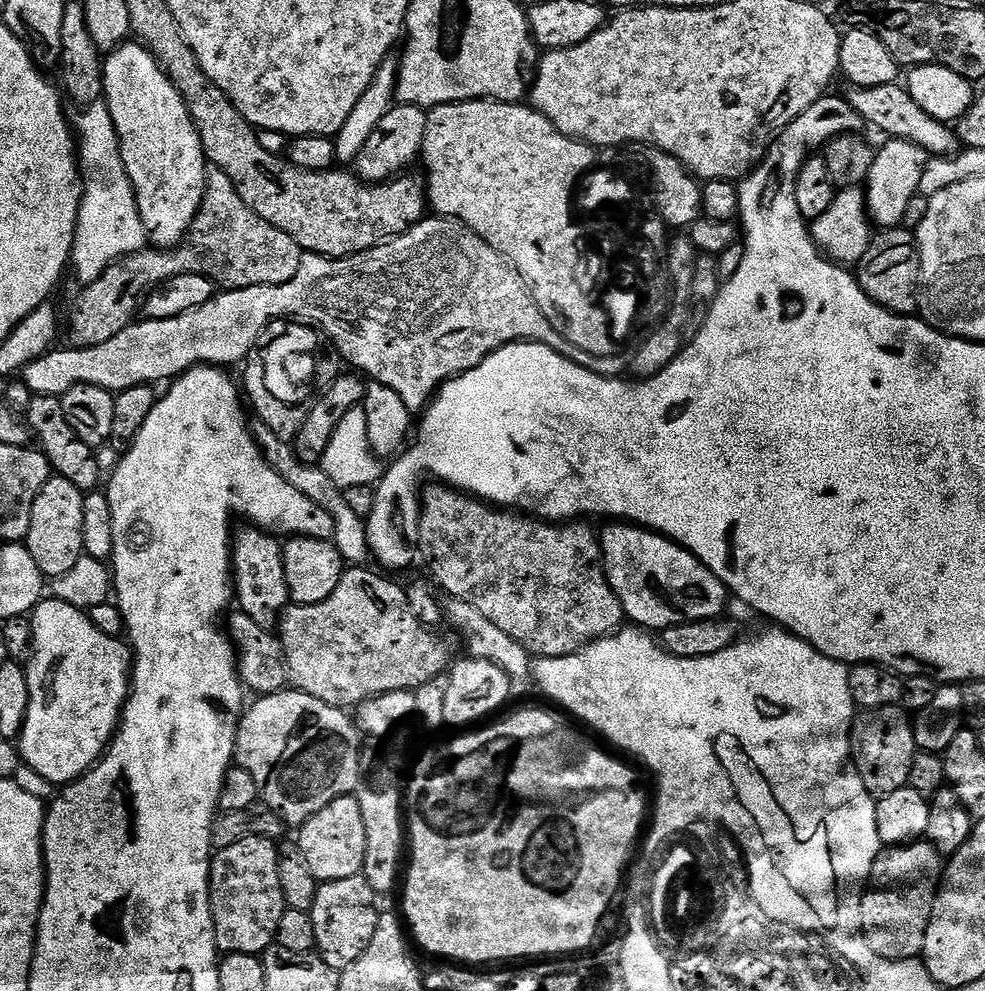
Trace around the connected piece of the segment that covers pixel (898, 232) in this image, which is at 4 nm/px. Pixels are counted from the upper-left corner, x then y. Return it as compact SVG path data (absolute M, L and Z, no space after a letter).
M903 226L890 228L873 235L870 250L866 250L866 254L860 259L858 279L865 294L874 302L881 304L888 312L915 313L920 306L920 249L916 247L915 235Z

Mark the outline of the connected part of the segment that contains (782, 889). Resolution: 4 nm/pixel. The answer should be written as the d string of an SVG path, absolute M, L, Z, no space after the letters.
M624 626L611 636L603 636L569 656L545 656L537 659L534 676L536 672L536 680L540 683L541 690L550 699L557 700L566 711L573 712L590 727L597 728L606 739L613 740L618 747L641 756L652 767L660 797L656 800L652 833L644 844L646 851L656 852L660 847L663 849L676 833L688 829L695 817L707 815L722 820L736 833L740 846L747 851L747 861L752 868L753 897L759 897L762 908L770 918L776 920L777 925L788 922L805 930L820 930L827 934L833 944L840 947L844 956L864 960L867 942L862 930L862 902L866 885L872 879L872 863L880 857L882 845L878 838L877 797L866 790L856 764L852 761L852 722L858 715L858 709L850 694L849 665L834 658L826 658L826 654L814 650L814 646L779 626L769 629L769 632L752 636L749 640L737 639L736 643L718 654L702 658L678 658L665 650L664 645L653 637L652 641L647 631L636 626Z

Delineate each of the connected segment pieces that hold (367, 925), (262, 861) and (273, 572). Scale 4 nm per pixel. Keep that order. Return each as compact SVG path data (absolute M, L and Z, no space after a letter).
M362 874L354 878L325 880L317 887L311 913L314 922L316 952L324 959L326 966L334 966L337 970L343 970L349 968L358 958L362 958L362 950L370 946L370 938L374 938L374 930L382 915L381 909L376 909L376 900L378 900L378 894L370 886L370 882L366 882Z
M265 836L242 838L234 846L219 849L212 857L208 893L212 921L216 923L216 947L221 953L237 952L260 956L274 943L278 921L286 907L282 878L278 878L280 849Z
M244 526L241 532L239 529L235 533L231 546L234 596L238 601L239 611L250 614L250 618L254 618L258 626L275 629L280 623L280 616L290 603L281 541L275 535L255 526Z

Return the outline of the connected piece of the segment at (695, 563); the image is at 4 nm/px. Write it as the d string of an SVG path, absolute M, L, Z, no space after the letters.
M612 522L605 532L599 533L600 537L600 552L604 555L604 573L610 582L610 586L614 590L614 594L618 594L618 598L624 607L624 615L633 625L639 626L644 630L663 630L670 626L678 626L686 622L698 622L699 620L714 620L725 615L724 607L727 606L728 600L730 601L730 593L728 587L715 576L706 565L701 562L696 555L690 550L686 550L682 545L675 544L668 536L662 535L661 532L652 532L648 528L642 528L638 524L629 524L627 522Z

